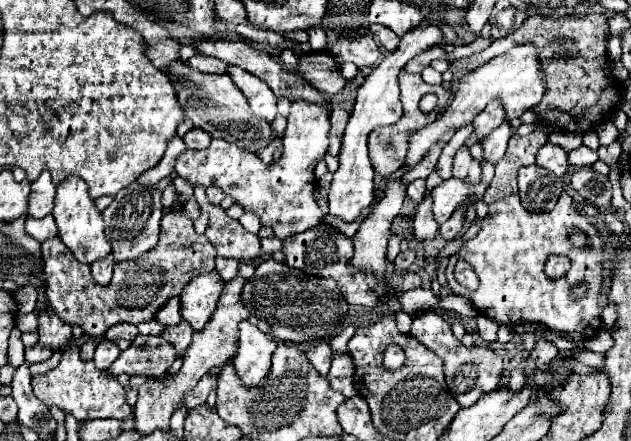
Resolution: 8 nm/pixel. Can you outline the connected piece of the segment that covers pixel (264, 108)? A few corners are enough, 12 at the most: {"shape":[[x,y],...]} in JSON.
{"shape":[[235,64],[227,74],[251,102],[253,114],[273,122],[277,98],[263,80]]}

